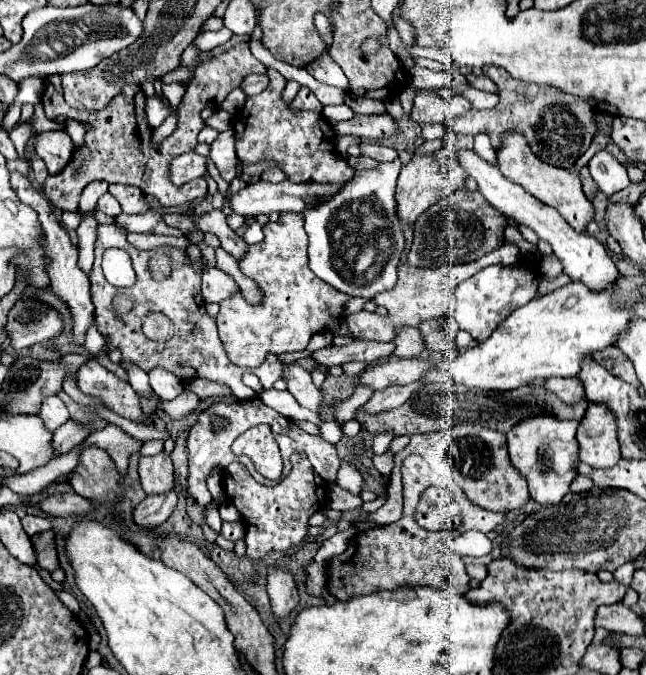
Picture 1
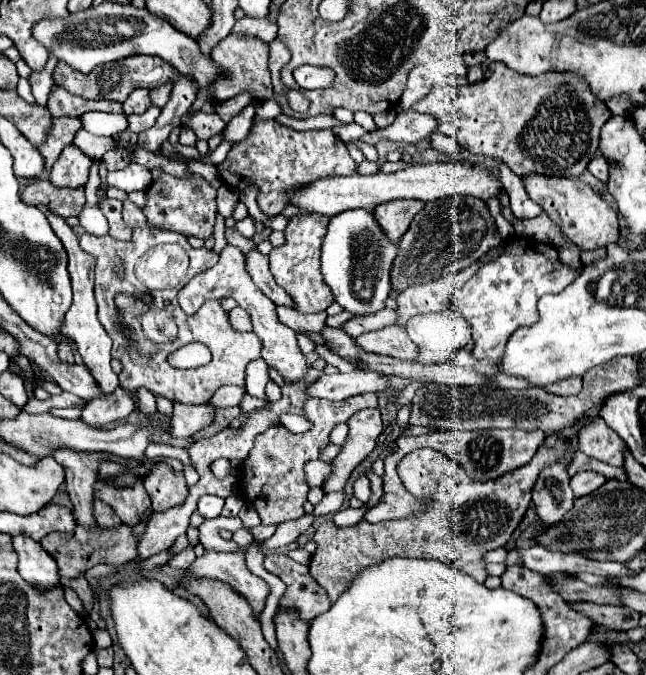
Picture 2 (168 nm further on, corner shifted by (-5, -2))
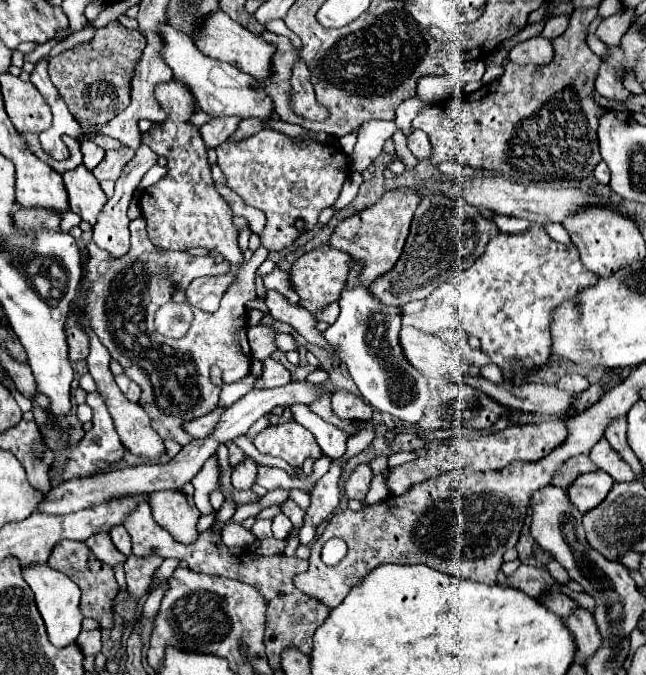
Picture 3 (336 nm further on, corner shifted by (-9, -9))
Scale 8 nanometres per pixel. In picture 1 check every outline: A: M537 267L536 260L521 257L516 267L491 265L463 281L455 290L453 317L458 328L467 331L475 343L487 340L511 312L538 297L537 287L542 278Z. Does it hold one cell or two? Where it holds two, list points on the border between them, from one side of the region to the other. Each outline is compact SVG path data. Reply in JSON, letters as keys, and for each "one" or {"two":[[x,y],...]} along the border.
{"A":"one"}

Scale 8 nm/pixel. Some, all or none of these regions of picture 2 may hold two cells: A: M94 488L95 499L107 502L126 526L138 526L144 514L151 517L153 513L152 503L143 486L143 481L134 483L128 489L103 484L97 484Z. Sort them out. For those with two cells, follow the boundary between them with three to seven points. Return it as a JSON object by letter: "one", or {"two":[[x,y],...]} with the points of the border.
{"A":"one"}

